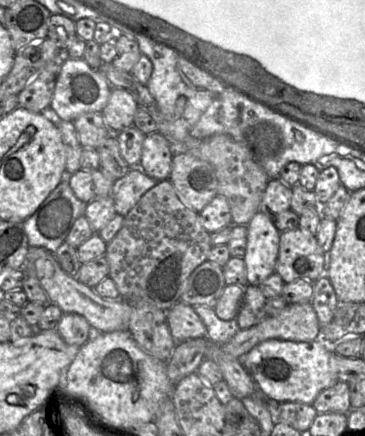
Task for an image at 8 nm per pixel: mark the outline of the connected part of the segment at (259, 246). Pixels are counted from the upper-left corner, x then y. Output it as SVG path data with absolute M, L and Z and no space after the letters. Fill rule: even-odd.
M256 213L247 227L247 246L243 257L247 271L248 286L259 286L275 273L275 265L279 253L281 232L275 227L274 220L263 213Z

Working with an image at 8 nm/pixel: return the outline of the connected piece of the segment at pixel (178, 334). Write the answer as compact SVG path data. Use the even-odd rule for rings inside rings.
M179 302L166 312L166 317L176 343L194 338L207 338L207 329L193 307Z

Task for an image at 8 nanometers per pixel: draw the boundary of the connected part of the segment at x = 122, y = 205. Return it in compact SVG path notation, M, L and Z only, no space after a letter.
M130 169L113 186L112 198L116 214L125 216L141 197L157 184L157 180L146 175L141 169Z

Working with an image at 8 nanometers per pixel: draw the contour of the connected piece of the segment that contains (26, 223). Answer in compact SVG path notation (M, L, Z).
M63 179L38 209L22 222L29 246L54 253L65 242L76 219L84 216L85 207L86 203L75 196L68 179Z

